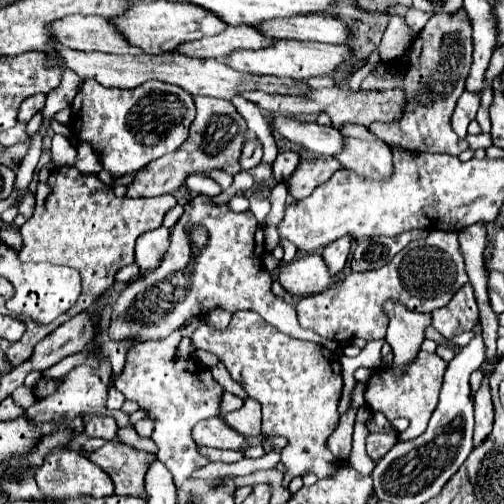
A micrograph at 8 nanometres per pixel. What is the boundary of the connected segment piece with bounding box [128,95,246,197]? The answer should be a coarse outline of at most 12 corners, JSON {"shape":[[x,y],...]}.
{"shape":[[196,95],[188,141],[152,161],[128,197],[172,193],[188,173],[240,171],[244,117]]}

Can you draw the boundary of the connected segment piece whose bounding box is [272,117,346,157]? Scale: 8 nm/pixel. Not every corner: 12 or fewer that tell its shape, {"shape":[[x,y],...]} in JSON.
{"shape":[[274,117],[272,127],[292,143],[326,157],[344,151],[336,127]]}

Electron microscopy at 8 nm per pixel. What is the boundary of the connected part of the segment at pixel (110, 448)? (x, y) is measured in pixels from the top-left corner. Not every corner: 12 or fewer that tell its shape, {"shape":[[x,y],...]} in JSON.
{"shape":[[126,443],[88,453],[116,483],[116,495],[146,499],[150,453]]}

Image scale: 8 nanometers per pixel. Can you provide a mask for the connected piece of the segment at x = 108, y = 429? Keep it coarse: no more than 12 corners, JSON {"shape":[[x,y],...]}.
{"shape":[[90,419],[86,437],[112,441],[116,437],[114,419]]}

